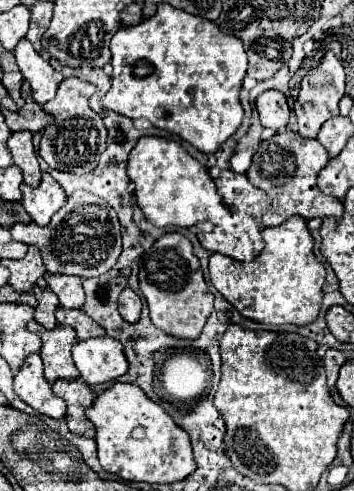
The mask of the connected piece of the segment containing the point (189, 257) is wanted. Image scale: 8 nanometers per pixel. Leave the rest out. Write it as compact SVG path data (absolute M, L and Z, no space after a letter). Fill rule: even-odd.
M168 232L158 238L152 250L146 252L146 260L140 264L138 272L140 290L148 302L152 322L170 336L176 338L198 338L212 308L214 308L214 294L210 294L200 262L192 252L192 244L186 236L178 232Z

